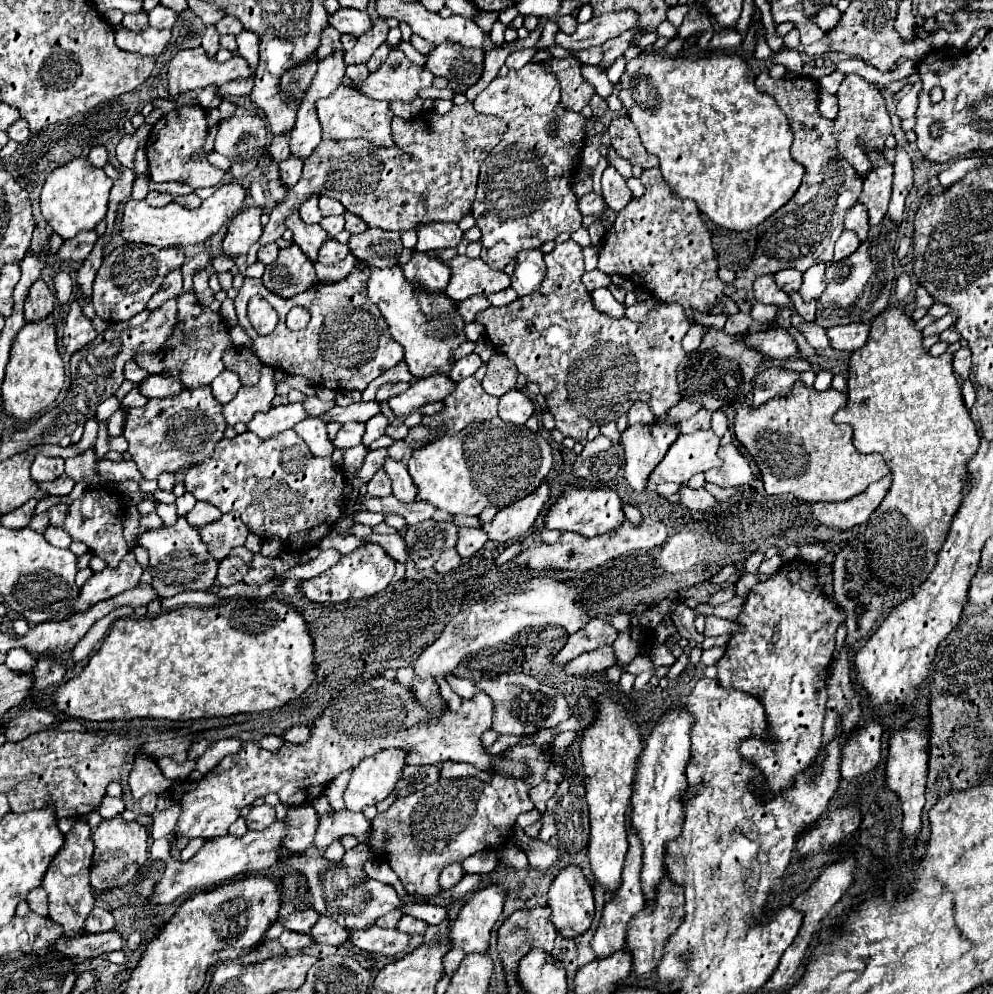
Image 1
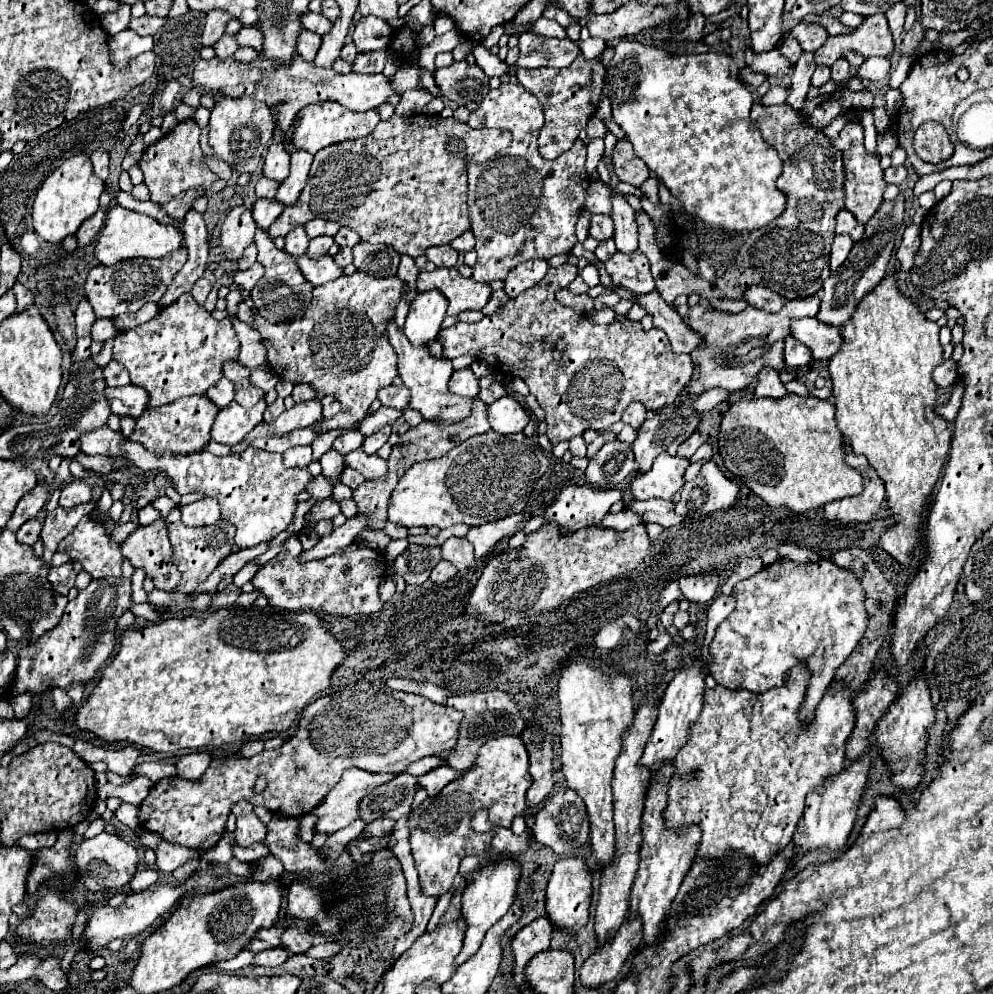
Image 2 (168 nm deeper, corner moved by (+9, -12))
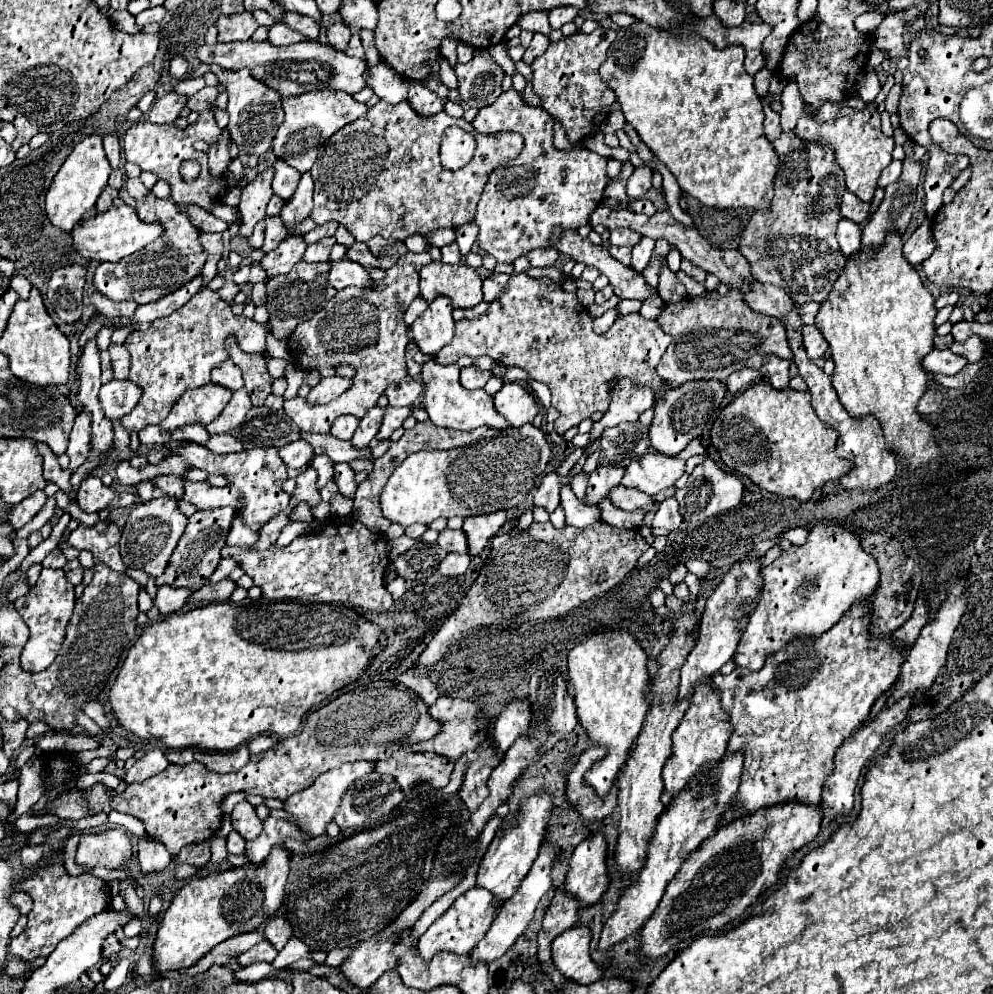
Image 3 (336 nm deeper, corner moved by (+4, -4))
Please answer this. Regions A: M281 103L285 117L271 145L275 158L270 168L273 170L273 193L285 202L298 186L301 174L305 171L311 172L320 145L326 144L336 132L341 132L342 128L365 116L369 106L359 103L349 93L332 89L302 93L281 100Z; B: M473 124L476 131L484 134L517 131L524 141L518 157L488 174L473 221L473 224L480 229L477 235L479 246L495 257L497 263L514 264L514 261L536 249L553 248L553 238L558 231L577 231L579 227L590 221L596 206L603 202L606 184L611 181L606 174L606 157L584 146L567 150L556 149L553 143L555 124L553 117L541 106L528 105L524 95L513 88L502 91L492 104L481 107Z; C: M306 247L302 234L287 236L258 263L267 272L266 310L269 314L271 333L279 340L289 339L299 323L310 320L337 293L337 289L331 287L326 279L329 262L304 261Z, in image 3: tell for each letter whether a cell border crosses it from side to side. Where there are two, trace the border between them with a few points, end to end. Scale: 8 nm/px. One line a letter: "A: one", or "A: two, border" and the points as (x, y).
A: two, border (275, 158), (277, 157), (287, 162), (300, 174)
B: one
C: two, border (303, 260), (298, 261), (284, 273), (267, 277)

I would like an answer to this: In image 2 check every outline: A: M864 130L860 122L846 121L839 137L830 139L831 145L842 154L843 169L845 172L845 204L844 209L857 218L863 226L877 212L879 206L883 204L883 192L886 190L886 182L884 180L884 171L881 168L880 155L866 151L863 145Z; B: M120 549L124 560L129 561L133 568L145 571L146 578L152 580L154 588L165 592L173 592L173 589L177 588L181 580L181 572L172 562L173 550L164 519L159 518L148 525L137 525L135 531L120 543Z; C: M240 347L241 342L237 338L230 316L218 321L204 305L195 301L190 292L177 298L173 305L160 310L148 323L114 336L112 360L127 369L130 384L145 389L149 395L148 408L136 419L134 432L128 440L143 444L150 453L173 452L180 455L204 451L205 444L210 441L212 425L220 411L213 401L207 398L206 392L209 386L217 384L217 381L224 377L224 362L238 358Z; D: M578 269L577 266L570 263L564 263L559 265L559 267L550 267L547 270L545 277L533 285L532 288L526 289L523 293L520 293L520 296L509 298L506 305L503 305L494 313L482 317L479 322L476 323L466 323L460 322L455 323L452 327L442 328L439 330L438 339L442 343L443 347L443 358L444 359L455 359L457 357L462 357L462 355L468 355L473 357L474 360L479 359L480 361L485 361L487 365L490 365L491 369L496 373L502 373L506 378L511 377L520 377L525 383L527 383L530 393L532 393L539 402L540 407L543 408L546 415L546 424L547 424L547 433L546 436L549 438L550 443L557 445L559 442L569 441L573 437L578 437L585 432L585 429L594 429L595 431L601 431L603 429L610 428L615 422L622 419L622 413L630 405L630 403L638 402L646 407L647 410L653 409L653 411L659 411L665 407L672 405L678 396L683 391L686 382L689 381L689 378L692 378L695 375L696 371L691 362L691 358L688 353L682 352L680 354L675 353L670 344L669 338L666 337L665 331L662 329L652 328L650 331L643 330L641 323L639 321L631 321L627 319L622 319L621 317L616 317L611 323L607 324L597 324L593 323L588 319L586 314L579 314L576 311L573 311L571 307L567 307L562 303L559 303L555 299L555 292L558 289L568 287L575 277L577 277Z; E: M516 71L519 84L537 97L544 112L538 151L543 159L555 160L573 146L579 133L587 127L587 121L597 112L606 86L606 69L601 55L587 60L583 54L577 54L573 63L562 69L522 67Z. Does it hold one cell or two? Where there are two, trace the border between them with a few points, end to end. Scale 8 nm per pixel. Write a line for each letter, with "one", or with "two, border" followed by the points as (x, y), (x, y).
A: one
B: one
C: two, border (205, 395), (186, 395), (172, 402), (161, 404), (154, 408), (147, 408)
D: one
E: one

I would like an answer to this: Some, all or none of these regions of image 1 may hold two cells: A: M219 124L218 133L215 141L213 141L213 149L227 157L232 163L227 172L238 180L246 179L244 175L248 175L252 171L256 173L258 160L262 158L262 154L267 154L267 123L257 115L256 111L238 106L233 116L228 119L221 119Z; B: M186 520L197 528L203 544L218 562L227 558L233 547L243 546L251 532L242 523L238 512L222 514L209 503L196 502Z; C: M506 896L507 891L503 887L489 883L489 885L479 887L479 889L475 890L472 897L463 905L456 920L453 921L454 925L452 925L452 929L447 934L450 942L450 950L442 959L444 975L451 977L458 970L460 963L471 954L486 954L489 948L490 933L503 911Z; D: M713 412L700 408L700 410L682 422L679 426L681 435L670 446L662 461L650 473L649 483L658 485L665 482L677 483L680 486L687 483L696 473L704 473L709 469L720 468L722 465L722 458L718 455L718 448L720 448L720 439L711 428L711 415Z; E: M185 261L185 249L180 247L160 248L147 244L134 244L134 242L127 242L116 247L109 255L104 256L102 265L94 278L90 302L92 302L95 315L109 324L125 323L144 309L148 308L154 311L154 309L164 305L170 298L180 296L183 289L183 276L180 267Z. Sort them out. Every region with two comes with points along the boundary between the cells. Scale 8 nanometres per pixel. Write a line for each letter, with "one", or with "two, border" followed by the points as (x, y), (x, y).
A: one
B: two, border (223, 514), (216, 520), (197, 528)
C: one
D: two, border (711, 428), (698, 429), (681, 434)
E: two, border (179, 269), (172, 270), (163, 279), (161, 286), (147, 301), (147, 307)

